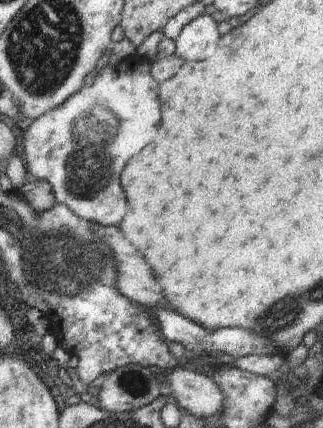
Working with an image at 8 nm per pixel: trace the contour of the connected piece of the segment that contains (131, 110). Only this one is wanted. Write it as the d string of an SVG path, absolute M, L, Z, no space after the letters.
M137 54L119 64L105 66L92 86L84 85L79 92L65 100L61 107L24 125L21 158L26 170L36 180L46 181L53 190L56 202L69 208L77 217L97 225L117 226L123 220L127 206L119 186L121 170L131 160L131 156L139 154L155 140L159 130L161 114L157 100L158 86L150 74L150 62Z

